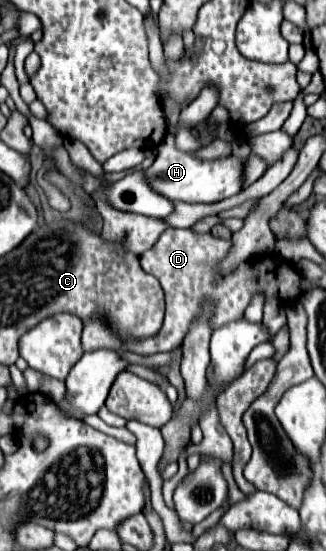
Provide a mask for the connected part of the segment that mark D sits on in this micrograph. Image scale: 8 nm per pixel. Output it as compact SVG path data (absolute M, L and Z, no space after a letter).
M189 228L187 230L167 230L161 234L157 244L141 254L141 268L149 274L153 274L163 292L165 292L165 320L163 328L157 336L151 336L147 340L127 340L125 346L131 352L137 354L155 354L155 352L171 352L173 348L181 346L189 324L193 318L201 312L201 300L213 298L215 300L215 316L213 316L213 328L223 326L225 322L237 320L243 316L251 296L255 292L265 292L265 296L275 296L279 300L293 300L301 294L305 282L303 276L285 260L277 256L265 256L261 260L255 260L251 264L239 264L239 268L225 276L217 278L213 268L223 260L223 256L229 252L231 240L219 240L207 234L195 234Z

